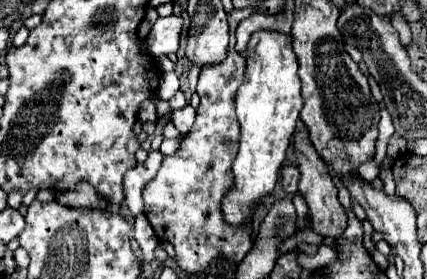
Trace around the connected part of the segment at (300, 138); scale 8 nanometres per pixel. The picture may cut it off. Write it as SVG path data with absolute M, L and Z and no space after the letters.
M302 122L296 124L296 134L294 134L294 152L296 152L296 160L298 160L298 170L300 170L300 194L304 196L304 200L308 202L310 208L310 216L312 216L312 230L318 232L320 236L328 236L338 240L342 236L342 232L346 230L346 210L340 206L338 202L338 188L328 172L328 166L324 164L324 160L318 156L316 148L312 146L310 138L308 138L308 130Z

